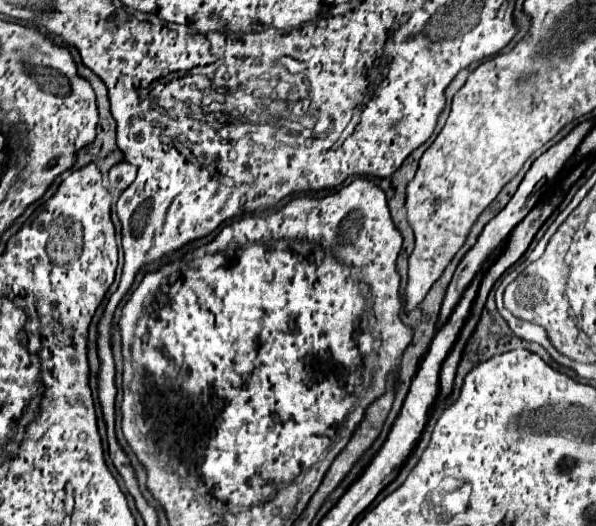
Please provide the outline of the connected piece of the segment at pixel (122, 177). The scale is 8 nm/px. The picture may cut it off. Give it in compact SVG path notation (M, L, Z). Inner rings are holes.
M120 160L118 164L114 164L108 172L108 182L112 188L116 188L118 192L122 192L124 188L130 186L130 182L134 182L136 178L136 168L132 164L128 164L126 160Z

